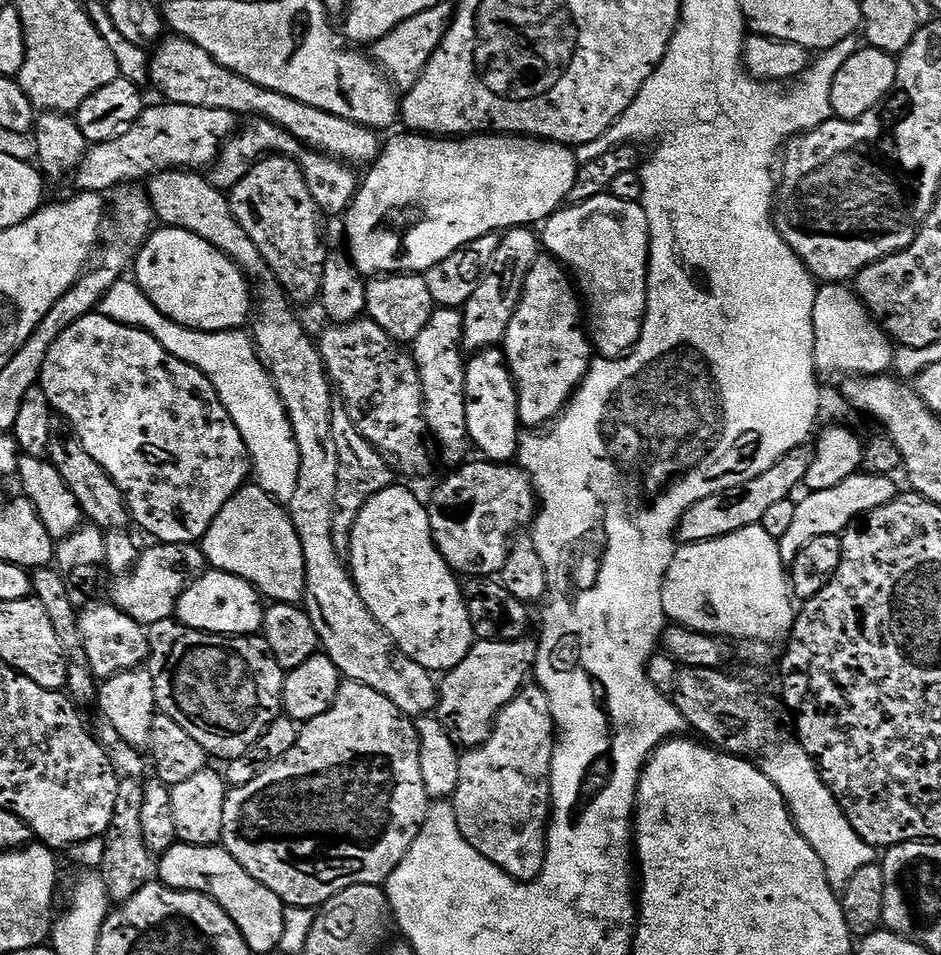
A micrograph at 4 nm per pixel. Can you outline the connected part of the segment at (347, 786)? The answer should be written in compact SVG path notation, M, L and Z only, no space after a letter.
M349 680L341 683L336 703L326 714L318 714L318 718L307 721L300 728L298 738L290 750L282 758L278 758L265 766L250 782L233 787L226 798L226 806L222 814L222 847L225 848L240 865L249 872L262 886L274 890L278 898L290 907L310 907L319 909L320 905L334 898L342 890L359 884L383 885L390 874L406 858L412 843L418 838L422 826L428 817L430 797L426 794L426 786L422 782L422 766L420 765L420 736L416 732L413 717L398 710L390 698L378 694L378 690L370 690L370 686L362 686Z

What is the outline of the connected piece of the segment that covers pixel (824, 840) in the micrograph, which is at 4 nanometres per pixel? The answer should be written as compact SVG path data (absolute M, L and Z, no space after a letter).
M793 746L786 749L784 765L772 760L766 768L772 781L776 783L776 788L784 795L784 802L788 805L788 811L792 813L792 821L796 823L796 829L804 835L806 842L810 842L810 846L824 864L830 886L838 894L844 892L850 878L854 878L854 874L858 874L862 866L877 863L877 849L867 844L856 833L854 826L850 826L834 794L822 782L815 760L807 756L803 748Z

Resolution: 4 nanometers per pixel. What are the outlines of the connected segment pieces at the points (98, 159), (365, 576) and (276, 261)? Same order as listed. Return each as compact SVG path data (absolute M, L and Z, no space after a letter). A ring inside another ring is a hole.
M159 102L145 107L144 113L130 125L121 136L101 144L91 145L76 167L74 181L80 192L111 193L129 182L140 182L158 172L173 170L207 170L216 163L217 156L225 140L237 131L238 116L230 110L207 109L206 106L176 105Z
M396 487L374 494L356 515L347 551L352 580L392 643L426 671L443 674L458 666L474 643L464 590L436 549L425 501L408 488Z
M265 155L232 188L228 205L242 230L250 234L250 242L258 246L258 254L266 258L266 266L284 285L289 301L296 306L313 303L320 295L330 248L324 245L325 217L306 186L304 171L284 156Z

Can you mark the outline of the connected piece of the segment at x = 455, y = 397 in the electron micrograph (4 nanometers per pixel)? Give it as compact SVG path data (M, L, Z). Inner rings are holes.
M439 306L433 307L432 313L430 314L430 322L426 322L426 327L422 329L422 334L418 334L418 338L413 340L410 345L410 351L412 354L412 359L416 362L416 369L420 375L420 385L422 386L422 394L424 395L424 421L428 424L428 430L431 436L431 439L434 441L436 439L436 444L440 447L440 456L445 460L446 463L452 464L451 466L460 466L465 463L468 448L470 452L470 441L468 438L468 427L466 426L466 374L464 369L466 367L466 352L462 347L464 342L464 314L461 309L458 308L442 308Z

